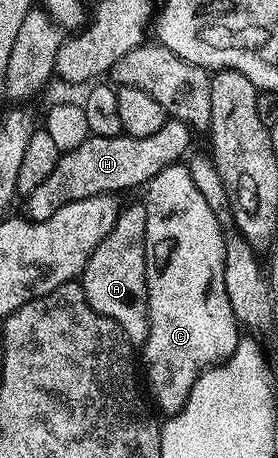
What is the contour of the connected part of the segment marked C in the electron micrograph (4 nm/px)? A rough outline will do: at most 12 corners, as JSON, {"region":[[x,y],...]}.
{"region":[[189,166],[145,193],[145,386],[176,414],[241,337]]}

